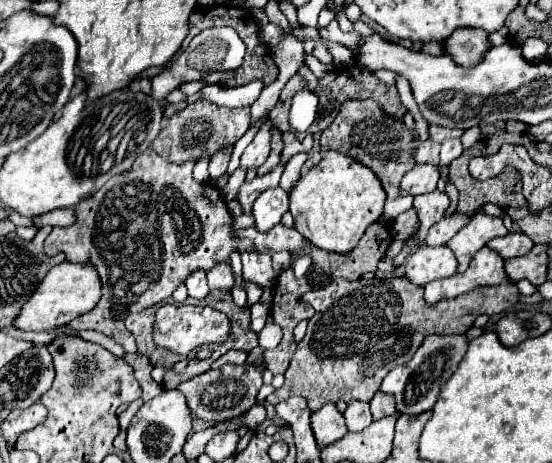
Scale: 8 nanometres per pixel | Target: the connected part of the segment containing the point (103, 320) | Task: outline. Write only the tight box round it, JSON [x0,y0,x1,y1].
[44,149,310,353]

